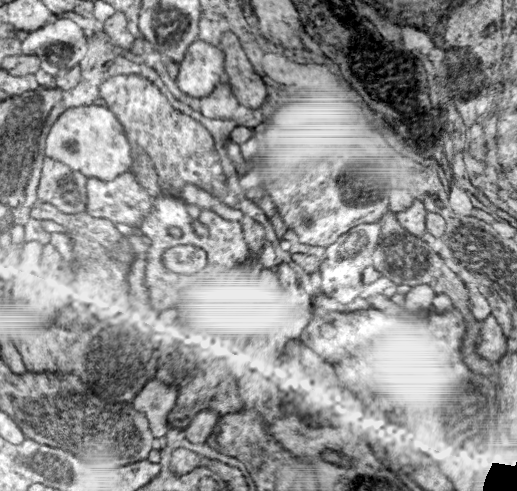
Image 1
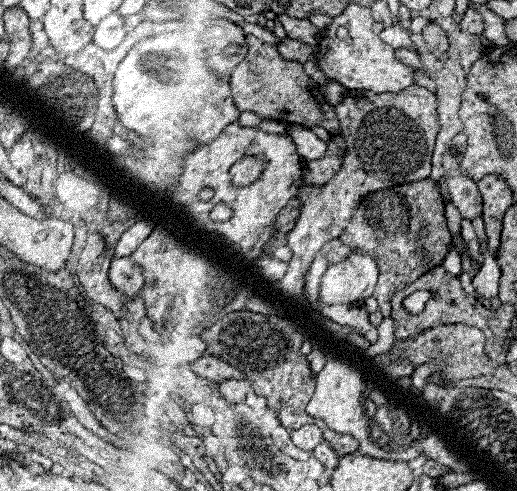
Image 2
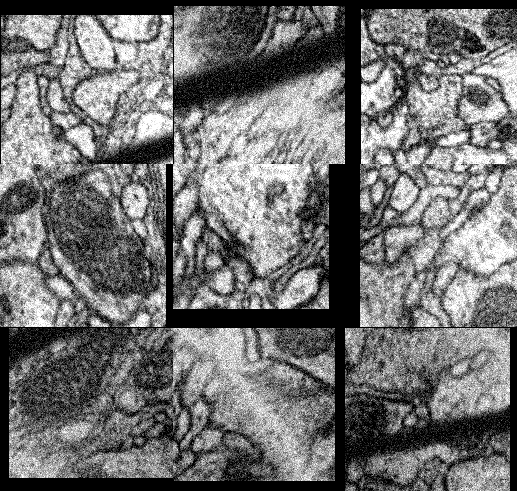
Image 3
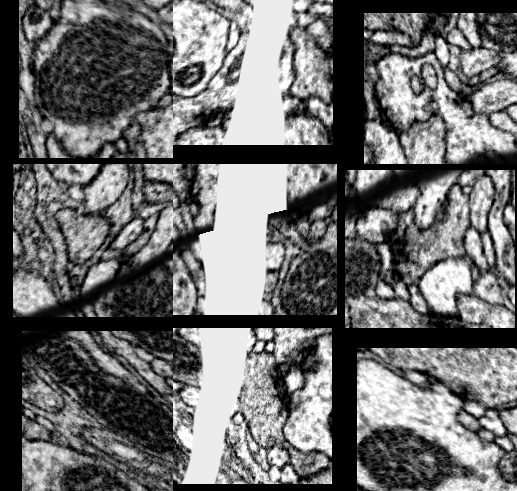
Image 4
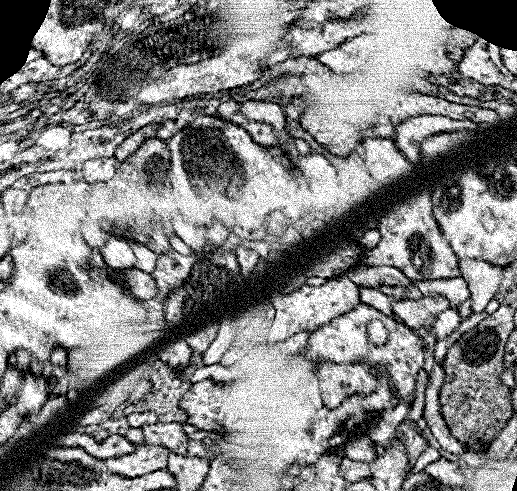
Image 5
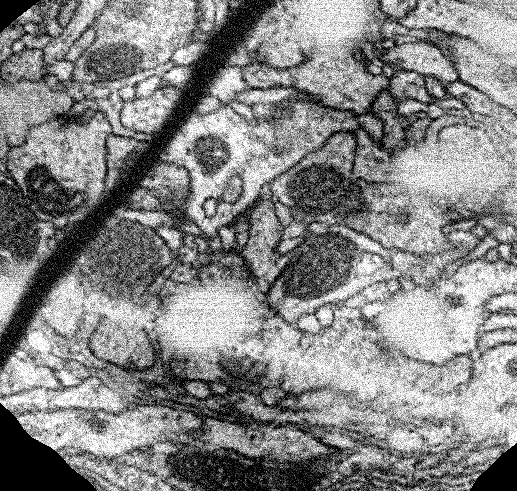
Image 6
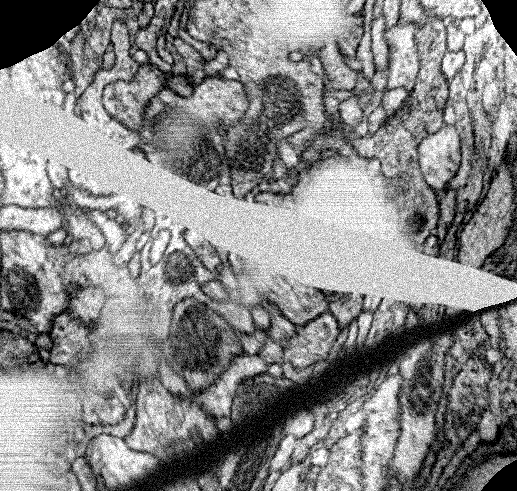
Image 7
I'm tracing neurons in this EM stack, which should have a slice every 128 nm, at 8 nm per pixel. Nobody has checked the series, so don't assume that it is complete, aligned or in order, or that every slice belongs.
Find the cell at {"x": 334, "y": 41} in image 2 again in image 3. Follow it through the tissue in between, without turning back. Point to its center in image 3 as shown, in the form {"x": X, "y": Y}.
{"x": 496, "y": 234}

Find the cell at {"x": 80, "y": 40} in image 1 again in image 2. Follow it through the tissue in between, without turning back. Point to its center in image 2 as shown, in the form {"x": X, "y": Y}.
{"x": 64, "y": 19}

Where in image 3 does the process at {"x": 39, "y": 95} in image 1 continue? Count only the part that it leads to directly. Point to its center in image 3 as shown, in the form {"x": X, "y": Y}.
{"x": 432, "y": 15}

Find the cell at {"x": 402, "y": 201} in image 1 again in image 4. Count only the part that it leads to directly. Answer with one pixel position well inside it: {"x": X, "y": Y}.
{"x": 163, "y": 368}

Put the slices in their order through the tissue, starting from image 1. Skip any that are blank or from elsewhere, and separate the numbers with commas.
1, 2, 3, 4, 5, 6, 7

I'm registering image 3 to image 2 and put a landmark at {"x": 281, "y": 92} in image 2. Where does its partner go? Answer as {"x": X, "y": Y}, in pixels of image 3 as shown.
{"x": 428, "y": 119}

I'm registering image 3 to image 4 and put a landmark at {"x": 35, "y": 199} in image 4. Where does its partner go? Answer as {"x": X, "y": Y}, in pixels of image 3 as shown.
{"x": 163, "y": 71}

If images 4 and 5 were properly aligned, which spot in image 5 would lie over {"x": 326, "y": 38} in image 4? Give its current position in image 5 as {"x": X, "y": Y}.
{"x": 407, "y": 312}

